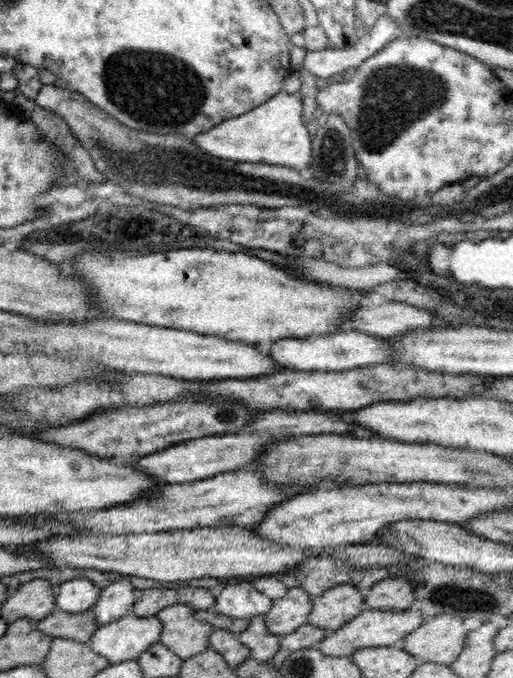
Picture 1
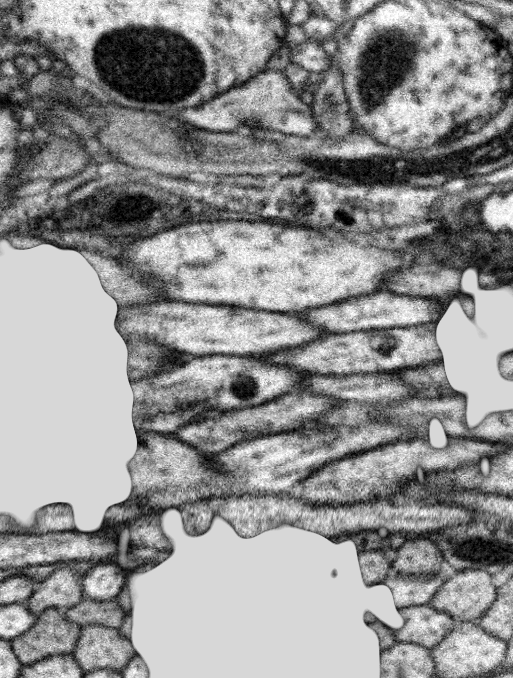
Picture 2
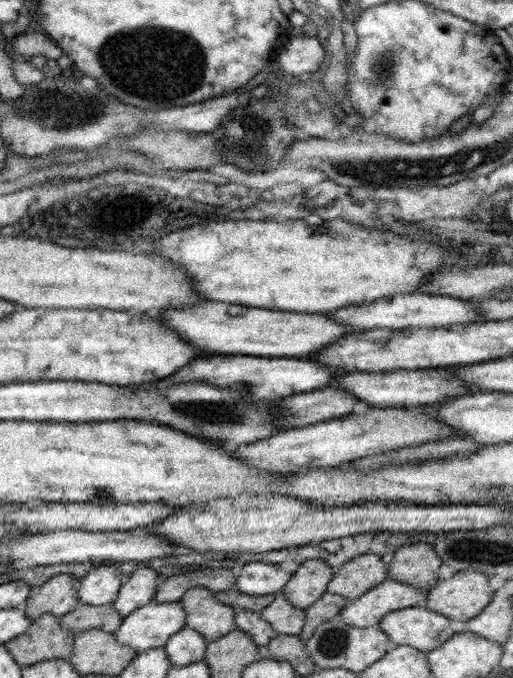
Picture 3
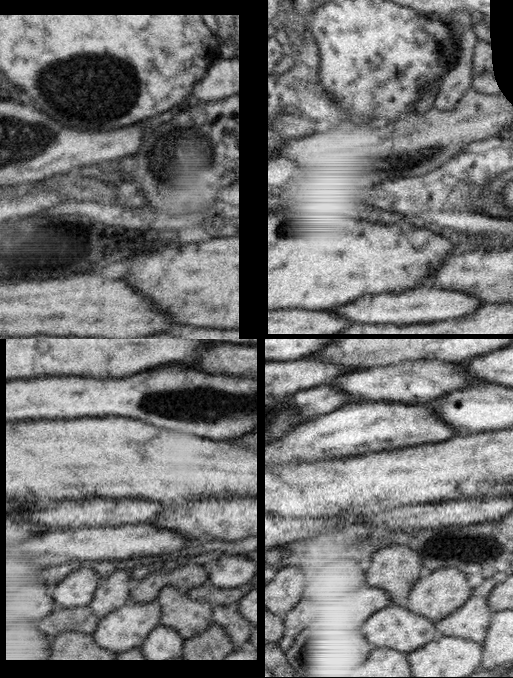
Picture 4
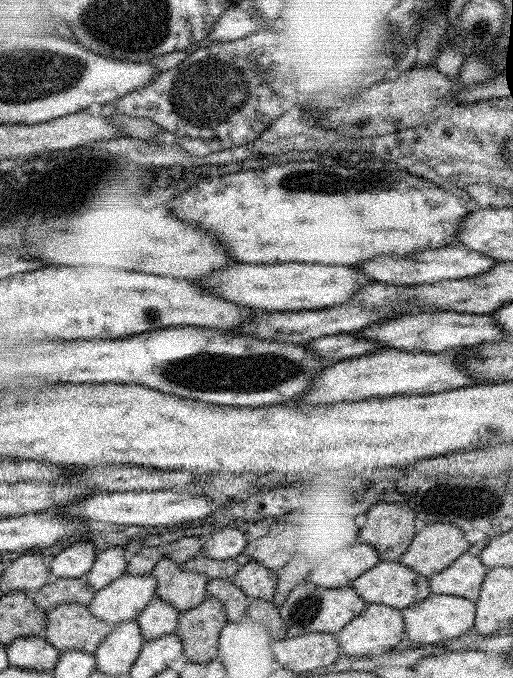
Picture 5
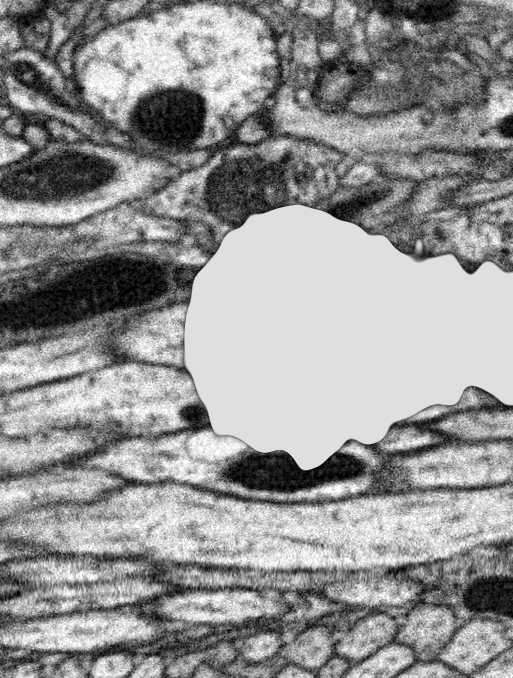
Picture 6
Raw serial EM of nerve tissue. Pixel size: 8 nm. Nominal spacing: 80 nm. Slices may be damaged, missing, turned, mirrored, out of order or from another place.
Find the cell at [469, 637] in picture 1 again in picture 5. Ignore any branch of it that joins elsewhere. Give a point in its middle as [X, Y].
[464, 578]

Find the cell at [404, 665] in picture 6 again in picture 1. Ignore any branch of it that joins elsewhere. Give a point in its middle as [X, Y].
[373, 628]

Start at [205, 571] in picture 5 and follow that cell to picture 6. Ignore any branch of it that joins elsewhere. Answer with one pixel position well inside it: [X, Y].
[266, 672]

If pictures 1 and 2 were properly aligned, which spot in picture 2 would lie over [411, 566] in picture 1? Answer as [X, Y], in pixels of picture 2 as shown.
[438, 522]

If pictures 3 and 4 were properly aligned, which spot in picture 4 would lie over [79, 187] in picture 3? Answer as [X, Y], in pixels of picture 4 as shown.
[15, 218]

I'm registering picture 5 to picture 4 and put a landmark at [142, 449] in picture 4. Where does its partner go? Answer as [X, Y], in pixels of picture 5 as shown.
[145, 416]

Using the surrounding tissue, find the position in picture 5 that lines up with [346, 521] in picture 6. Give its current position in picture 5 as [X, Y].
[305, 424]

